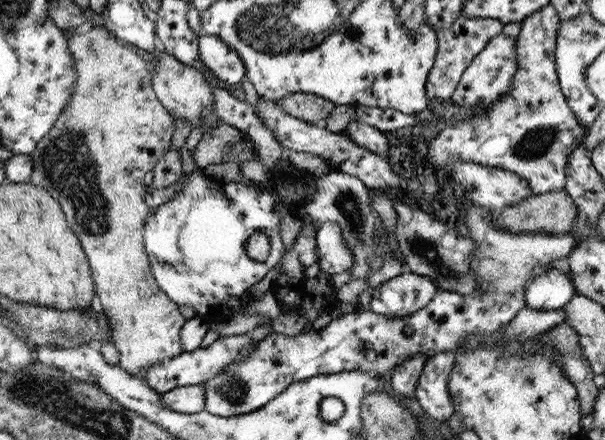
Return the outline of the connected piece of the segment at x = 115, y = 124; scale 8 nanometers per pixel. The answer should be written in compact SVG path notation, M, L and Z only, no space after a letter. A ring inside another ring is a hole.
M99 26L82 27L70 38L67 39L68 51L74 59L74 71L76 71L76 86L72 86L72 96L65 105L61 115L56 118L52 129L44 136L44 139L38 142L36 148L31 154L34 163L34 171L30 175L29 182L32 185L40 186L48 191L50 195L61 205L67 223L70 229L74 231L78 237L82 249L84 249L88 263L90 263L90 271L92 271L92 279L96 285L96 293L98 293L98 305L102 308L102 312L107 315L111 321L110 328L112 328L112 341L115 343L116 350L119 354L118 366L131 377L142 376L152 365L156 363L164 363L184 353L179 347L181 343L181 330L185 325L185 319L180 313L180 309L174 301L170 301L168 296L158 285L155 277L153 276L150 261L146 249L144 249L144 224L146 224L146 216L150 213L148 205L146 205L146 196L149 193L144 180L144 175L148 171L153 171L156 162L164 157L164 151L168 150L171 145L172 136L175 129L175 121L173 116L163 107L159 99L156 97L154 87L152 87L152 74L150 72L150 65L146 63L142 57L134 52L127 44L118 41L114 38L115 35L109 32L106 28Z

